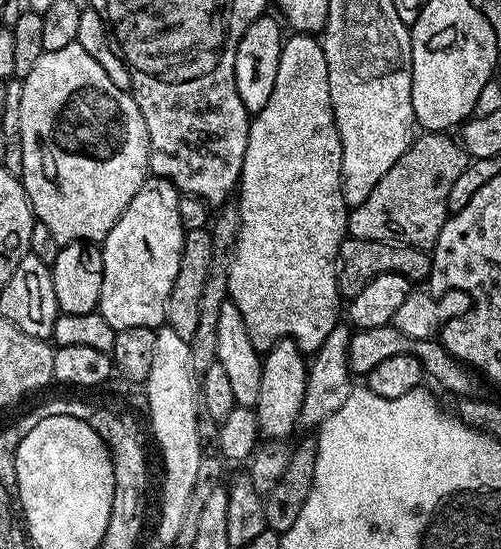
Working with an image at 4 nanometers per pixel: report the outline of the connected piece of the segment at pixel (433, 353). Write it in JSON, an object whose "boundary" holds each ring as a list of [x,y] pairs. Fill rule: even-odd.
{"boundary":[[[391,323],[384,327],[372,327],[371,329],[359,329],[351,336],[350,346],[348,347],[348,363],[350,364],[351,374],[368,375],[372,367],[376,367],[376,363],[382,363],[384,359],[388,359],[392,355],[400,355],[401,353],[410,353],[415,359],[421,363],[422,372],[427,378],[430,377],[438,385],[443,385],[450,393],[466,393],[470,389],[470,373],[463,362],[453,357],[444,346],[441,340],[431,339],[428,341],[417,341],[408,335],[404,335],[395,328]]]}

